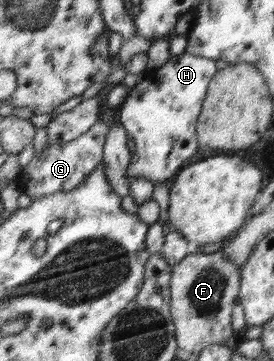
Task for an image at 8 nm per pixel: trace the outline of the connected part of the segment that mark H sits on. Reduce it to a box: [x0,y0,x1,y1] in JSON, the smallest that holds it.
[120,54,219,185]

